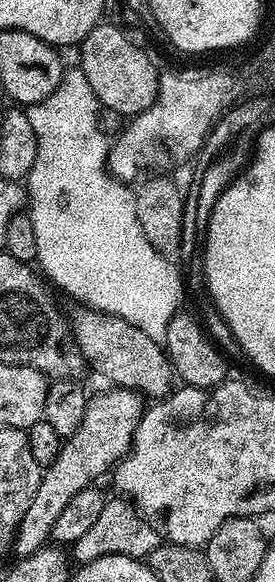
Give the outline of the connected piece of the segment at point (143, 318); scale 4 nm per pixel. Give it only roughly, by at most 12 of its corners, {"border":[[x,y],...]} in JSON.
{"border":[[80,67],[27,112],[36,264],[164,339],[183,273],[147,243]]}

